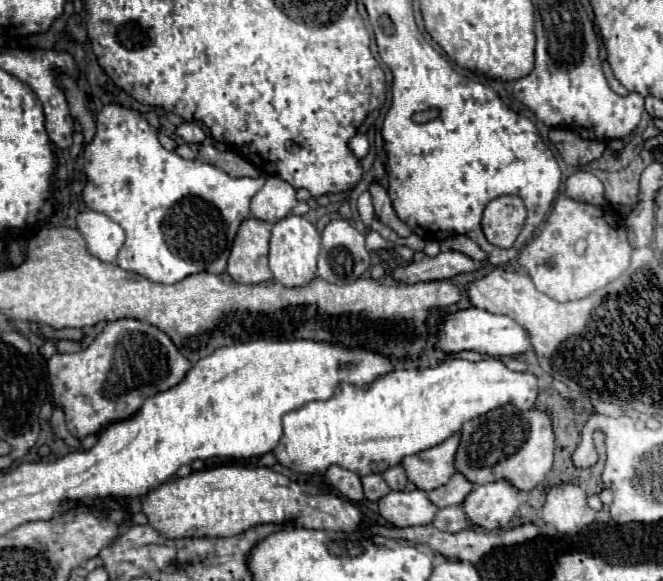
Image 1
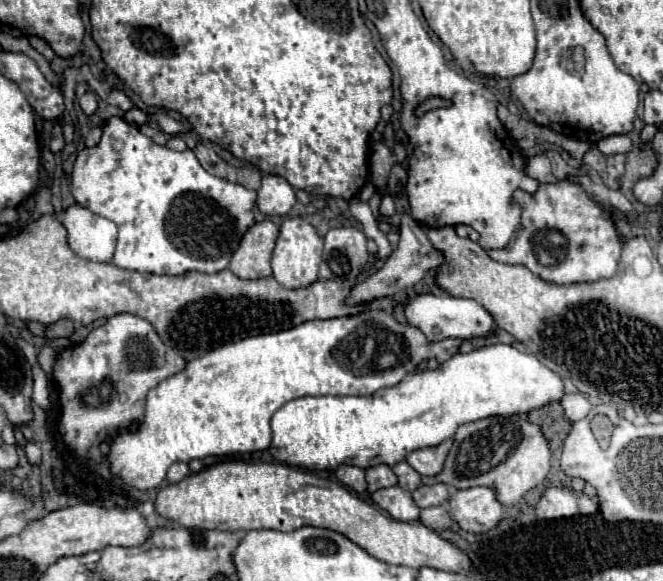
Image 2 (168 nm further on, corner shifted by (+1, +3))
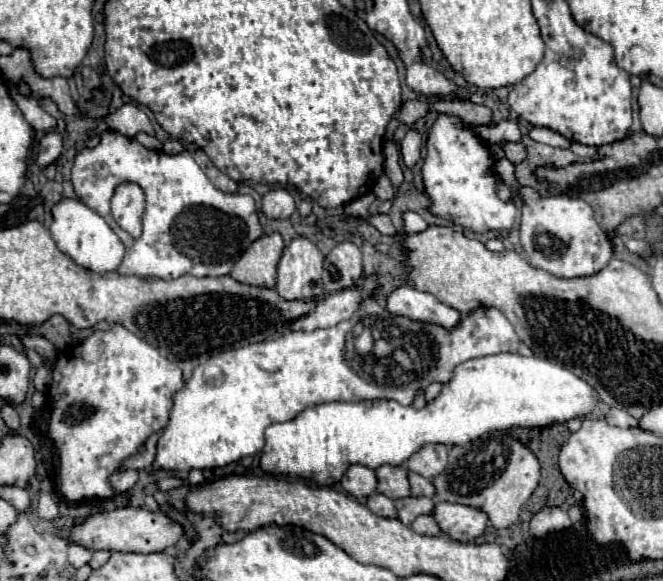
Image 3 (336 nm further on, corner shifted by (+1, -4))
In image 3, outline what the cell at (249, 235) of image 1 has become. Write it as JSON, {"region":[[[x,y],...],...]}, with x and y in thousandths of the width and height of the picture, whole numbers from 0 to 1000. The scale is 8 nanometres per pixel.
{"region":[[[418,399],[397,403],[360,444],[360,451],[348,465],[348,475],[367,489],[415,496],[418,454],[424,448],[427,427],[430,427],[430,417],[427,417],[424,403],[418,403]]]}

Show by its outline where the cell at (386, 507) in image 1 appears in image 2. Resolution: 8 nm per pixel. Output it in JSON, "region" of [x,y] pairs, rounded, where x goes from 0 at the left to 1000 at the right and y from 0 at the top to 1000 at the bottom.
{"region":[[[602,835],[572,842],[560,852],[560,859],[578,880],[584,880],[593,893],[602,893],[602,897],[629,897],[632,893],[635,876],[623,866],[623,849],[605,842]]]}

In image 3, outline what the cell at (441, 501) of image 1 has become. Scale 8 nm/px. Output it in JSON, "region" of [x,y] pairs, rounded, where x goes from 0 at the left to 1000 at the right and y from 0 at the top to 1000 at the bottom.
{"region":[[[617,854],[617,857],[602,857],[596,861],[596,871],[599,871],[599,892],[602,898],[611,898],[614,905],[635,885],[650,885],[653,874],[656,874],[656,864],[650,857],[626,857],[626,854]]]}

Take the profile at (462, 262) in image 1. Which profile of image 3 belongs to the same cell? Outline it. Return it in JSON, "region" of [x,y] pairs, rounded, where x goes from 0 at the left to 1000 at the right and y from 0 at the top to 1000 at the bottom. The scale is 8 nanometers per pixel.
{"region":[[[526,496],[508,506],[490,506],[484,520],[472,530],[472,540],[460,540],[460,547],[448,547],[442,561],[430,561],[433,568],[478,568],[505,561],[514,551],[529,547],[544,520],[544,499]]]}

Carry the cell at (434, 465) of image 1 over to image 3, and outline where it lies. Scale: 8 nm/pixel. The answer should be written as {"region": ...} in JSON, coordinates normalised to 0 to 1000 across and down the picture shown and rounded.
{"region":[[[647,764],[647,768],[635,768],[635,775],[629,775],[629,781],[623,781],[611,802],[614,809],[623,809],[629,816],[635,816],[638,823],[650,826],[659,816],[665,816],[674,802],[674,768],[665,764]]]}

